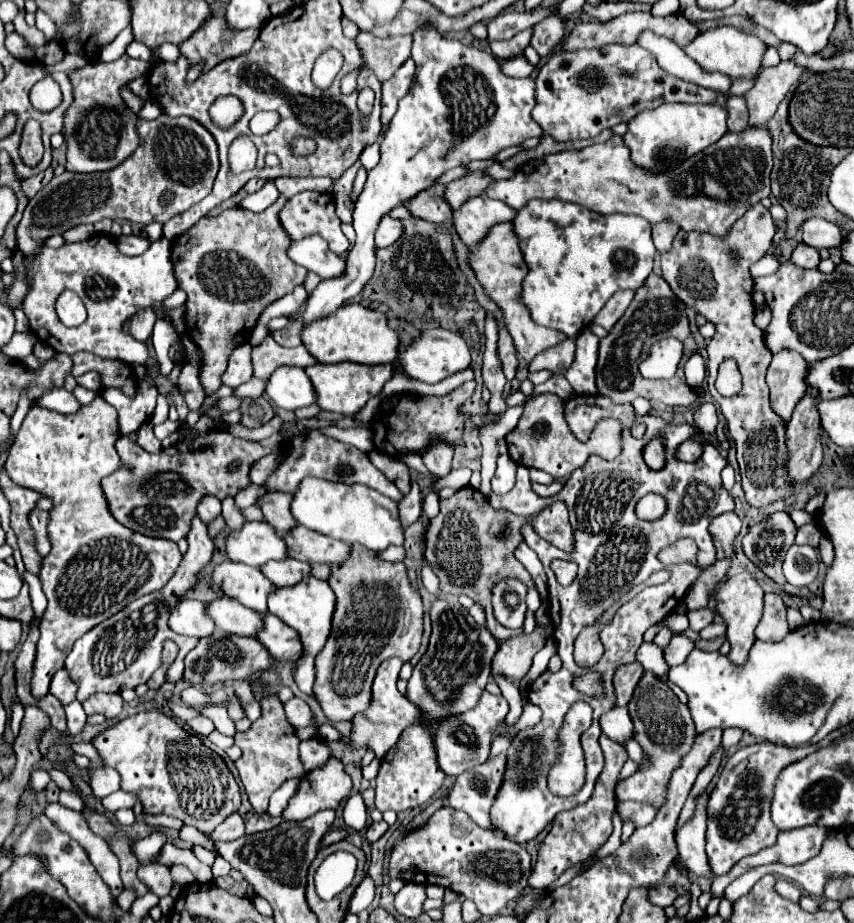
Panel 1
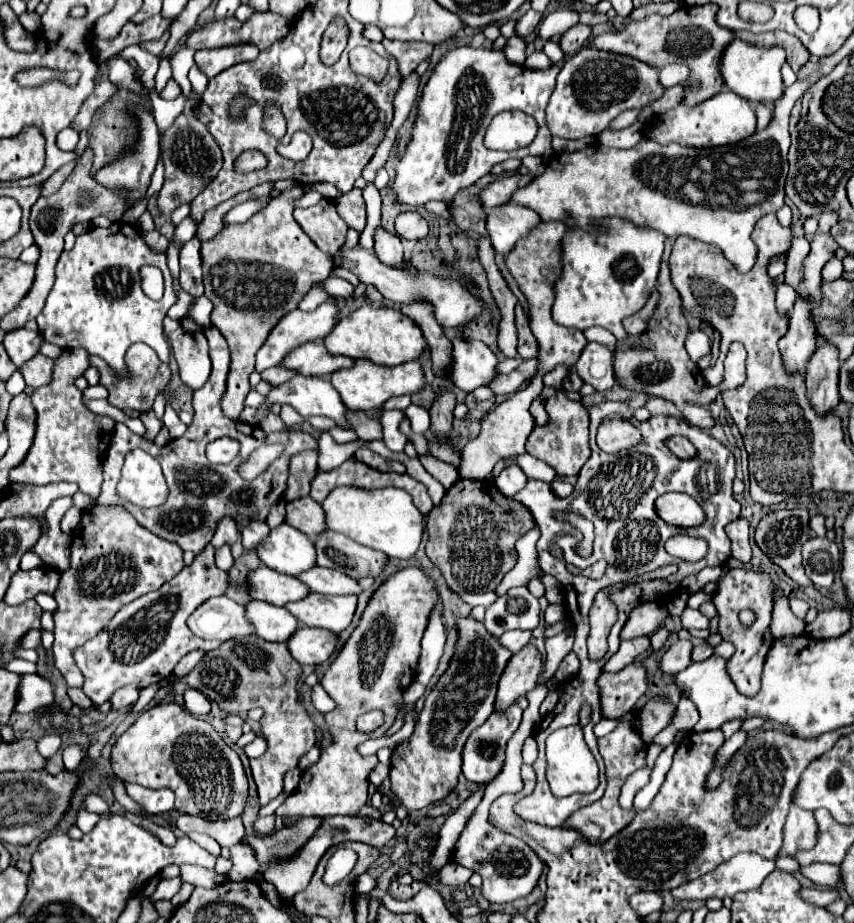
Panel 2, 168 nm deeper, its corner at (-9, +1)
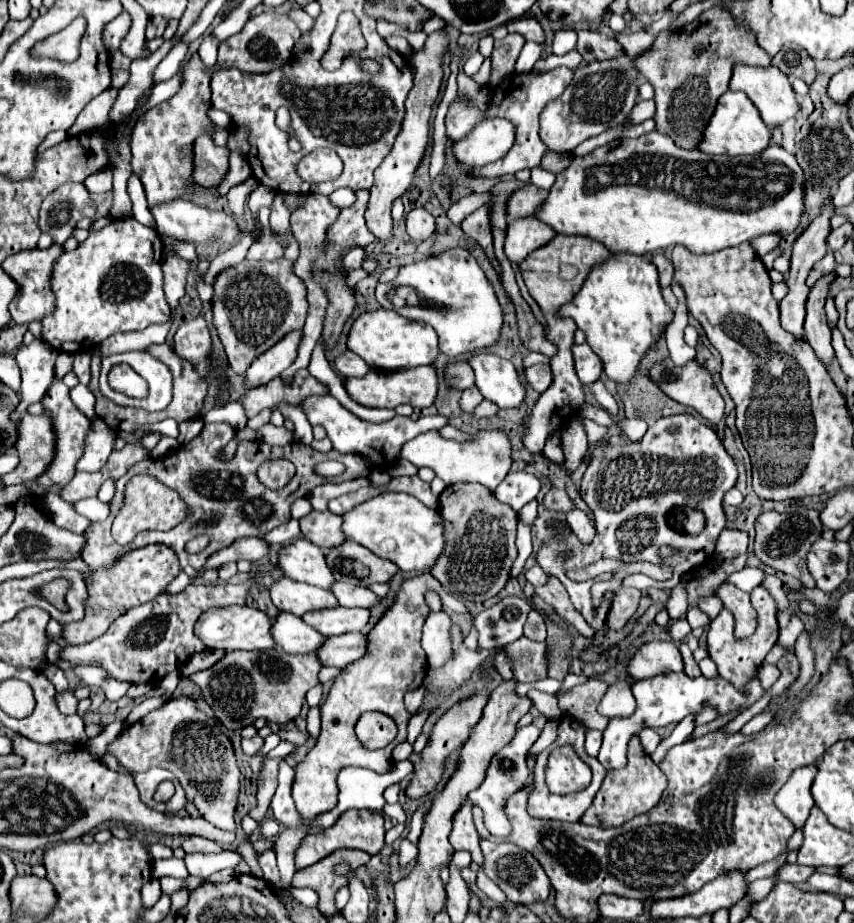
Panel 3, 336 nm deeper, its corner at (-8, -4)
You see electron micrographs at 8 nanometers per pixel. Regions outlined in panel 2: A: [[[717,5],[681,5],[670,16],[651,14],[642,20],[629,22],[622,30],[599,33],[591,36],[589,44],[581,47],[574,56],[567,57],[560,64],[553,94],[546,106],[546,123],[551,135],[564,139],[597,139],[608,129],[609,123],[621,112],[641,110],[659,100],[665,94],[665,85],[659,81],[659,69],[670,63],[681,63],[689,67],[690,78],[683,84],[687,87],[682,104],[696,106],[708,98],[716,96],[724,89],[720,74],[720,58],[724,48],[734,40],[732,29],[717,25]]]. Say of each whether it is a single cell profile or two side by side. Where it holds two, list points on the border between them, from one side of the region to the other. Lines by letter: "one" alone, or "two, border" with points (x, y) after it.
A: two, border (588, 44), (606, 51), (630, 55), (650, 63), (658, 69)

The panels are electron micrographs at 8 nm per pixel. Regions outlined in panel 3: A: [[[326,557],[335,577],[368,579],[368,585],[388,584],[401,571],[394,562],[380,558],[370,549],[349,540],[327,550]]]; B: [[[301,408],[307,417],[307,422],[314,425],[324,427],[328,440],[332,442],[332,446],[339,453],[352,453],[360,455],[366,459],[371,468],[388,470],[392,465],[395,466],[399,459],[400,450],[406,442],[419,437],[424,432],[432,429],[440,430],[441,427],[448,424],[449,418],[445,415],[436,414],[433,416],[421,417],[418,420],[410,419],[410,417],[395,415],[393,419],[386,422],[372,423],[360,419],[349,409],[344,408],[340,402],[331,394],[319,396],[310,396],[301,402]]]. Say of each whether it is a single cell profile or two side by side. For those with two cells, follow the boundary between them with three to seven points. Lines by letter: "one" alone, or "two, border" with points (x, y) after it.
A: one
B: one

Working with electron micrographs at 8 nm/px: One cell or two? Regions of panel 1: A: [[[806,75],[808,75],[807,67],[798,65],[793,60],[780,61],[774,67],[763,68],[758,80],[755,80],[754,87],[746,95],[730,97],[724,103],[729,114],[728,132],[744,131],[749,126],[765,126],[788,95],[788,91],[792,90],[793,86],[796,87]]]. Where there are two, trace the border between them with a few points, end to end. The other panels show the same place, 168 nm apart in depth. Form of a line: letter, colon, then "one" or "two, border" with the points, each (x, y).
A: two, border (743, 95), (748, 111), (749, 125)

